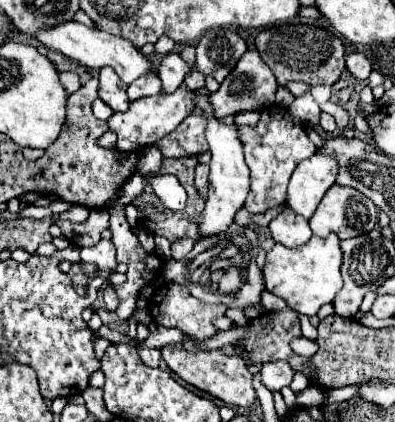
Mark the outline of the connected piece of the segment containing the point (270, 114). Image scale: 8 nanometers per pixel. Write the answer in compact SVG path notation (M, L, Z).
M269 106L261 110L261 120L257 126L241 126L241 140L245 162L251 170L251 190L245 202L245 208L251 214L265 212L269 208L285 204L287 182L297 168L297 164L317 152L317 146L307 138L305 128L299 118L291 116L289 110L279 106Z

